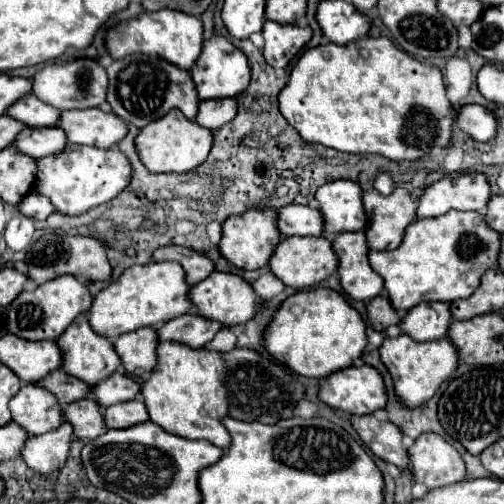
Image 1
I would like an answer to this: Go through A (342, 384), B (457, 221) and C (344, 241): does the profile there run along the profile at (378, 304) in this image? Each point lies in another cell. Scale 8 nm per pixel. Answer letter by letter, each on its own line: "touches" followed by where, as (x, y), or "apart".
A: apart
B: touches (390, 303)
C: touches (374, 296)

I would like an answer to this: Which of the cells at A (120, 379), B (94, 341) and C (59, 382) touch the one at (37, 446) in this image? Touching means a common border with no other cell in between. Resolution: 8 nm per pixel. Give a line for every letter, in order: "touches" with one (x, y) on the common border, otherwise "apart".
A: apart
B: apart
C: apart

